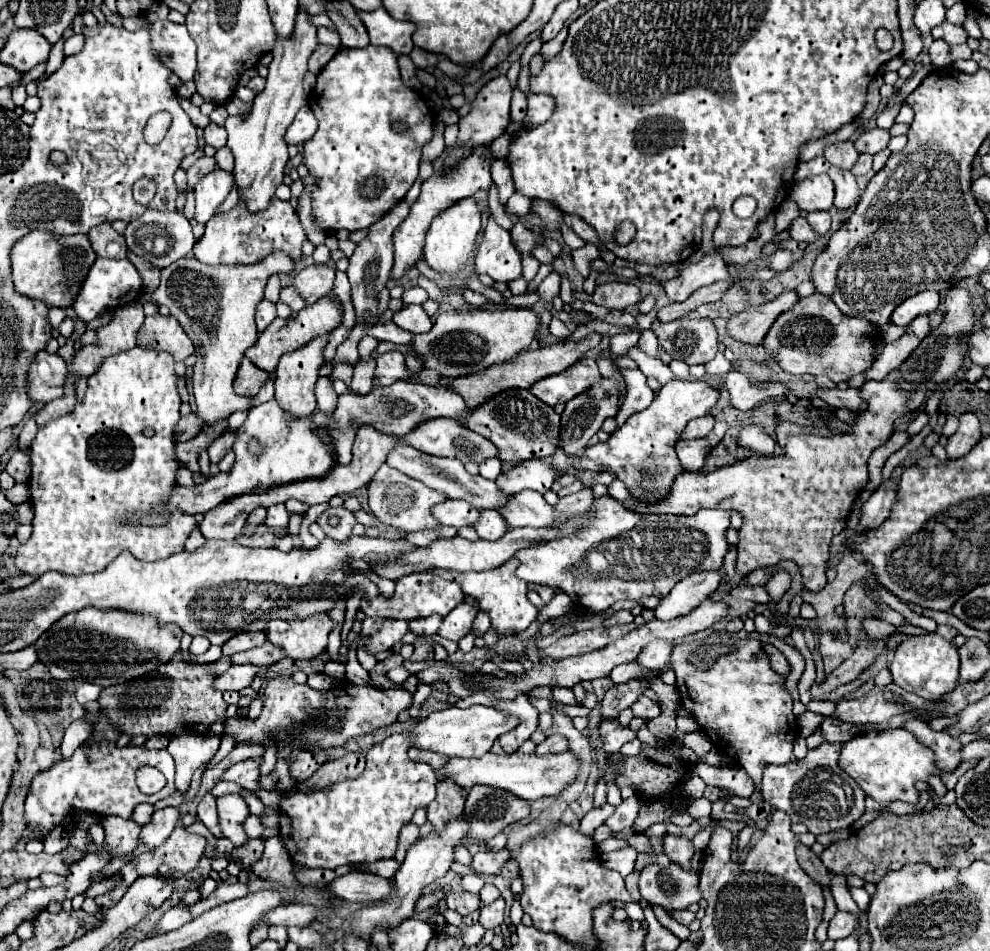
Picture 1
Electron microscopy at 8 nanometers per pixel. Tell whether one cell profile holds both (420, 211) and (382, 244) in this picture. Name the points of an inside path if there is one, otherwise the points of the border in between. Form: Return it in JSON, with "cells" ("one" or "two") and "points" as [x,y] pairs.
{"cells":"two","points":[[391,279],[394,264],[394,242],[392,237],[397,226],[400,226],[409,215],[410,206]]}

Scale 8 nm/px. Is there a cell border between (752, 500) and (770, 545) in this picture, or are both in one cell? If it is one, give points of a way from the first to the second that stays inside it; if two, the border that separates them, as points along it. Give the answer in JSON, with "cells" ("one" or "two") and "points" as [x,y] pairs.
{"cells":"one","points":[[753,539],[767,547]]}

